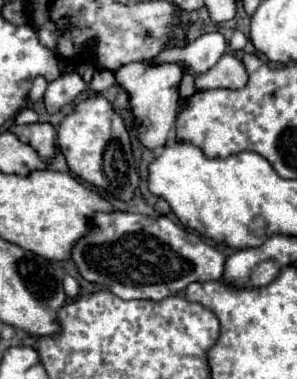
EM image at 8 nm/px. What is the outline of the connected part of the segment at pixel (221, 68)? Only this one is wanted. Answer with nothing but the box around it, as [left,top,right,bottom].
[195,55,247,91]

